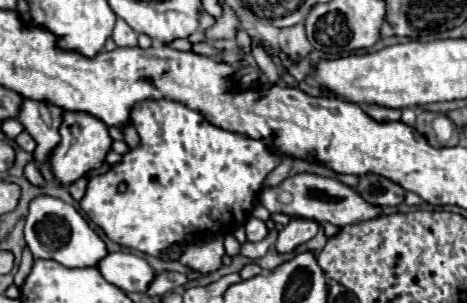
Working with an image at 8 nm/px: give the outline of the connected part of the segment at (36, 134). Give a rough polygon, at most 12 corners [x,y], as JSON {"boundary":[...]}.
{"boundary":[[23,99],[17,119],[37,141],[45,163],[59,143],[63,109]]}

